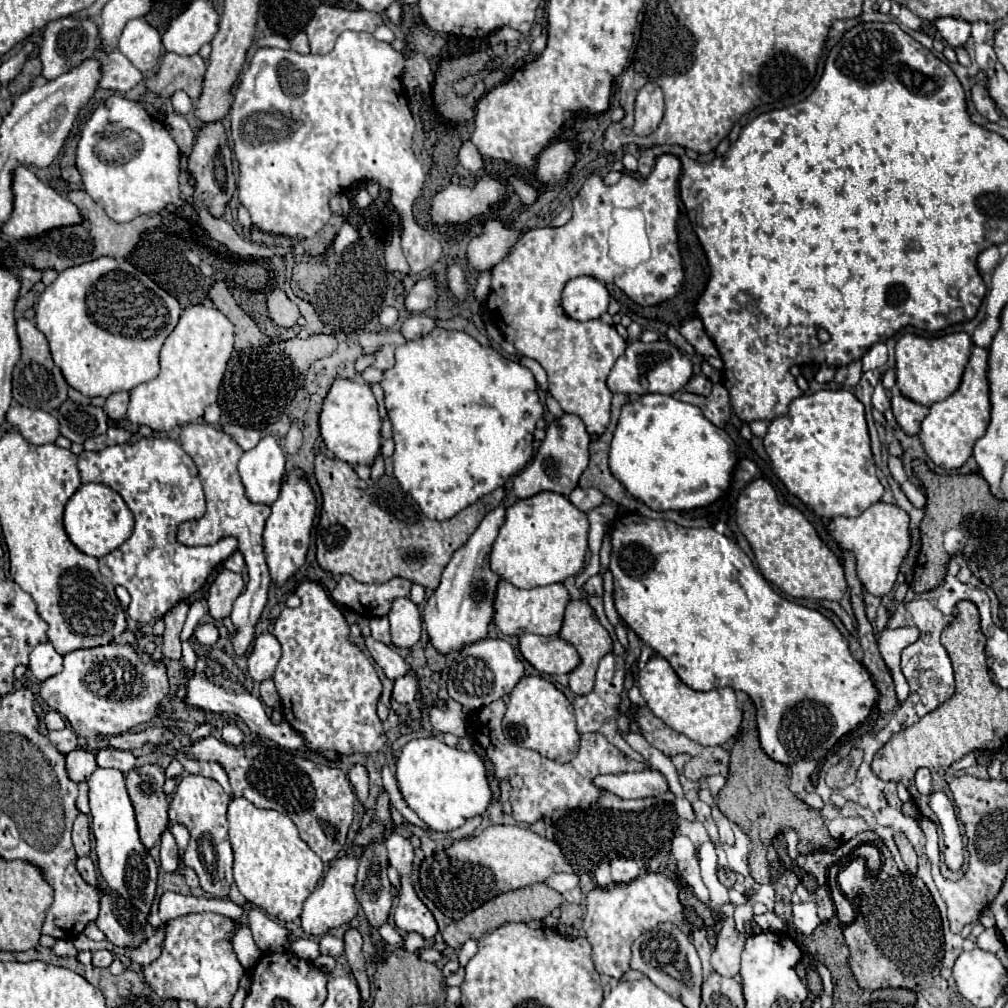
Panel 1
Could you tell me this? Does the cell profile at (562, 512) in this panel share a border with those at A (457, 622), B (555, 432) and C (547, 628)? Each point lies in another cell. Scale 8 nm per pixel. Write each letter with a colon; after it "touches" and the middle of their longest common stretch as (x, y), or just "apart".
A: touches (491, 548)
B: touches (545, 491)
C: touches (530, 587)

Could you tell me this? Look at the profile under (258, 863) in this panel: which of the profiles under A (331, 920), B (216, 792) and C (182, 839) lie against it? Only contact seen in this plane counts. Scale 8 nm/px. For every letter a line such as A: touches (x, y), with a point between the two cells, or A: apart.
A: touches (312, 891)
B: touches (229, 841)
C: apart

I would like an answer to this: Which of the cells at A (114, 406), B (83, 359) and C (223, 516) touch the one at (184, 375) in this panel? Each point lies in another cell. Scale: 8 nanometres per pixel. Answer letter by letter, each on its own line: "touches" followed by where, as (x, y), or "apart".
A: touches (127, 404)
B: touches (158, 355)
C: touches (188, 423)

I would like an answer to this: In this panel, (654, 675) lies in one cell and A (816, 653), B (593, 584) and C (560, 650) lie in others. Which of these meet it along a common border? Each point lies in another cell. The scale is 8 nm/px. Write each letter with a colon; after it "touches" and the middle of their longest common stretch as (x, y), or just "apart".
A: touches (685, 683)
B: apart
C: apart

